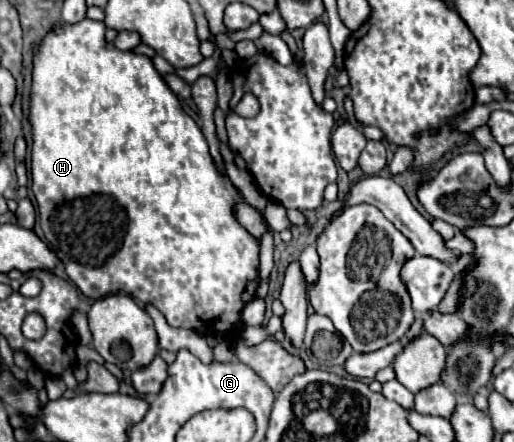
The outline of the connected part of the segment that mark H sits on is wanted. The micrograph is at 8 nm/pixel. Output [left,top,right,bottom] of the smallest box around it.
[29,19,259,335]

